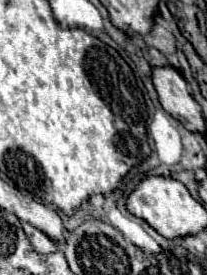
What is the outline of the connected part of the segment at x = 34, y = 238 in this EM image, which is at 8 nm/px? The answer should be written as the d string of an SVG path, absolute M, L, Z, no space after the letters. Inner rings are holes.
M22 224L22 230L26 232L32 248L38 252L38 254L52 254L54 250L58 250L58 244L54 244L50 238L46 238L46 234L42 234L38 228L30 226L30 224Z

